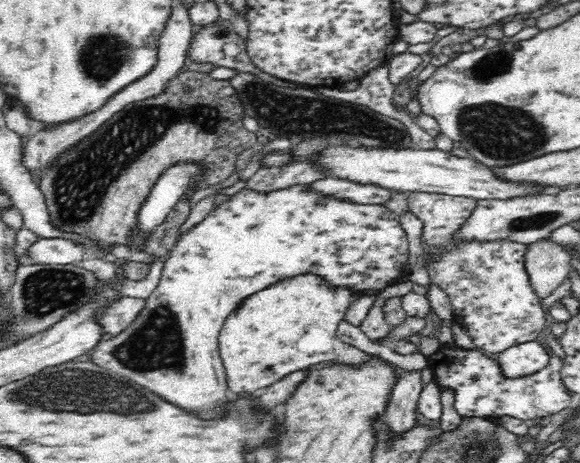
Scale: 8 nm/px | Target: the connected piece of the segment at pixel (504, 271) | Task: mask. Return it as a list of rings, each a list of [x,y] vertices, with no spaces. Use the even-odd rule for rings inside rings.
[[[432,192],[405,193],[408,209],[422,223],[420,241],[430,281],[449,296],[455,318],[467,328],[474,347],[501,353],[537,339],[547,317],[524,266],[526,245],[508,239],[466,240],[459,233],[473,215],[477,200]]]

